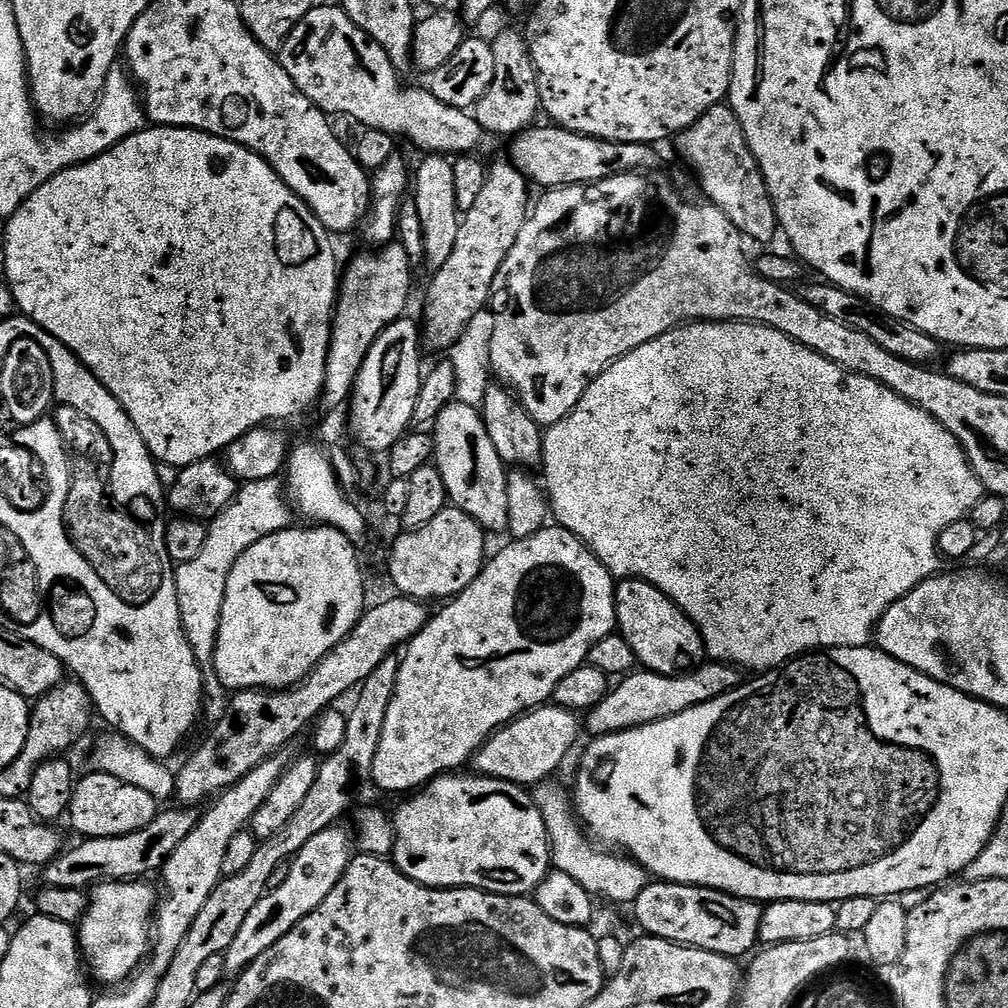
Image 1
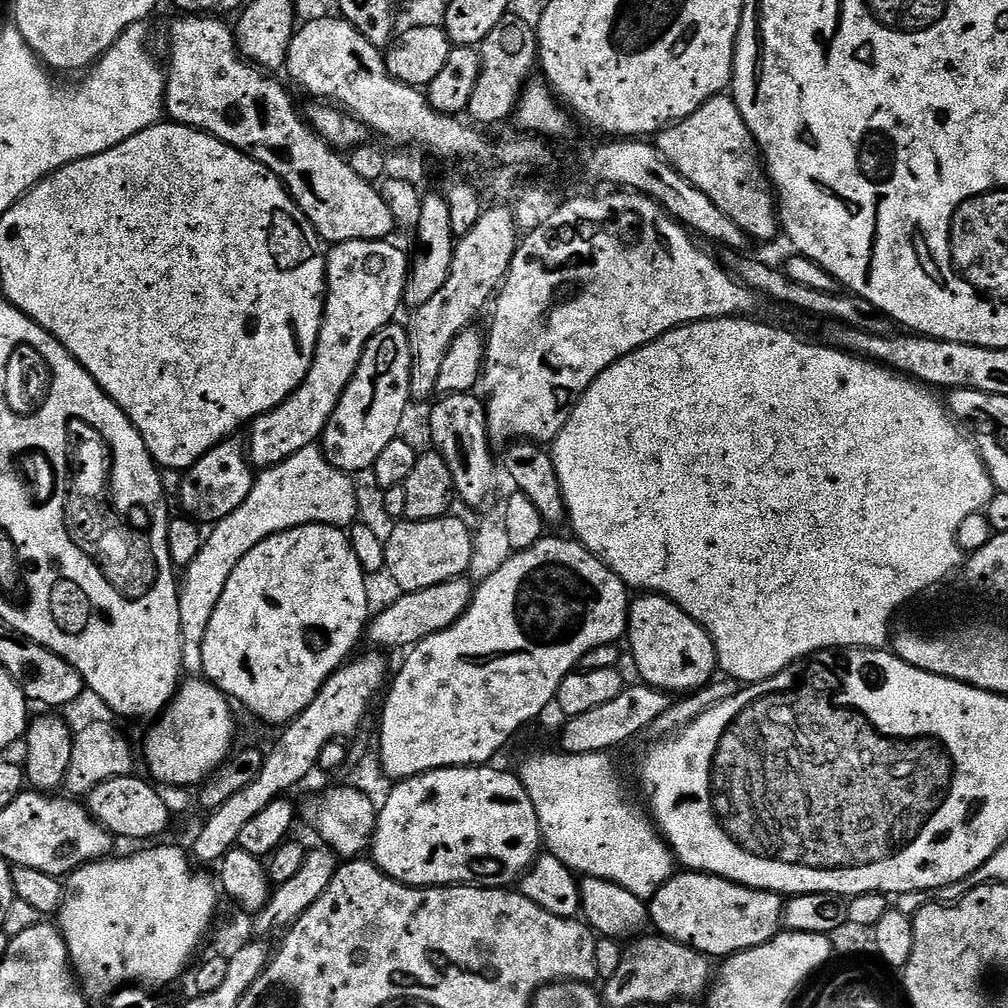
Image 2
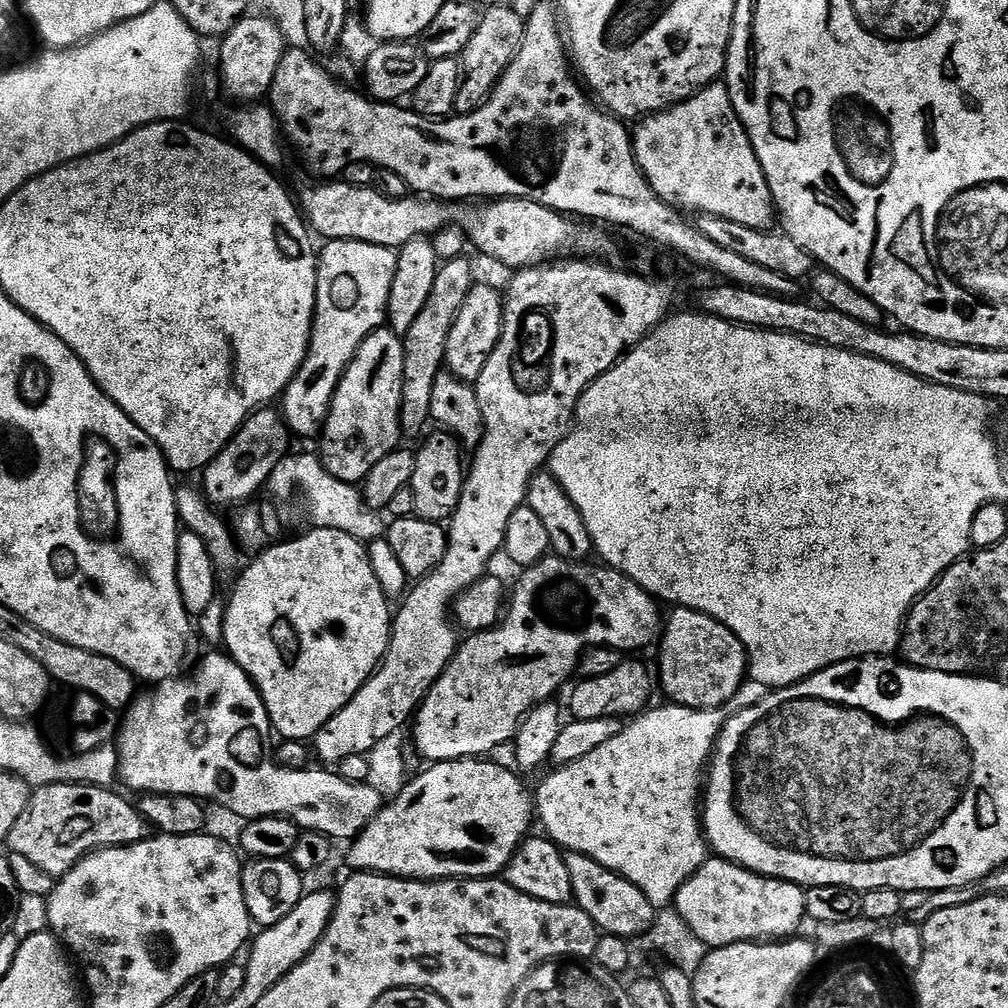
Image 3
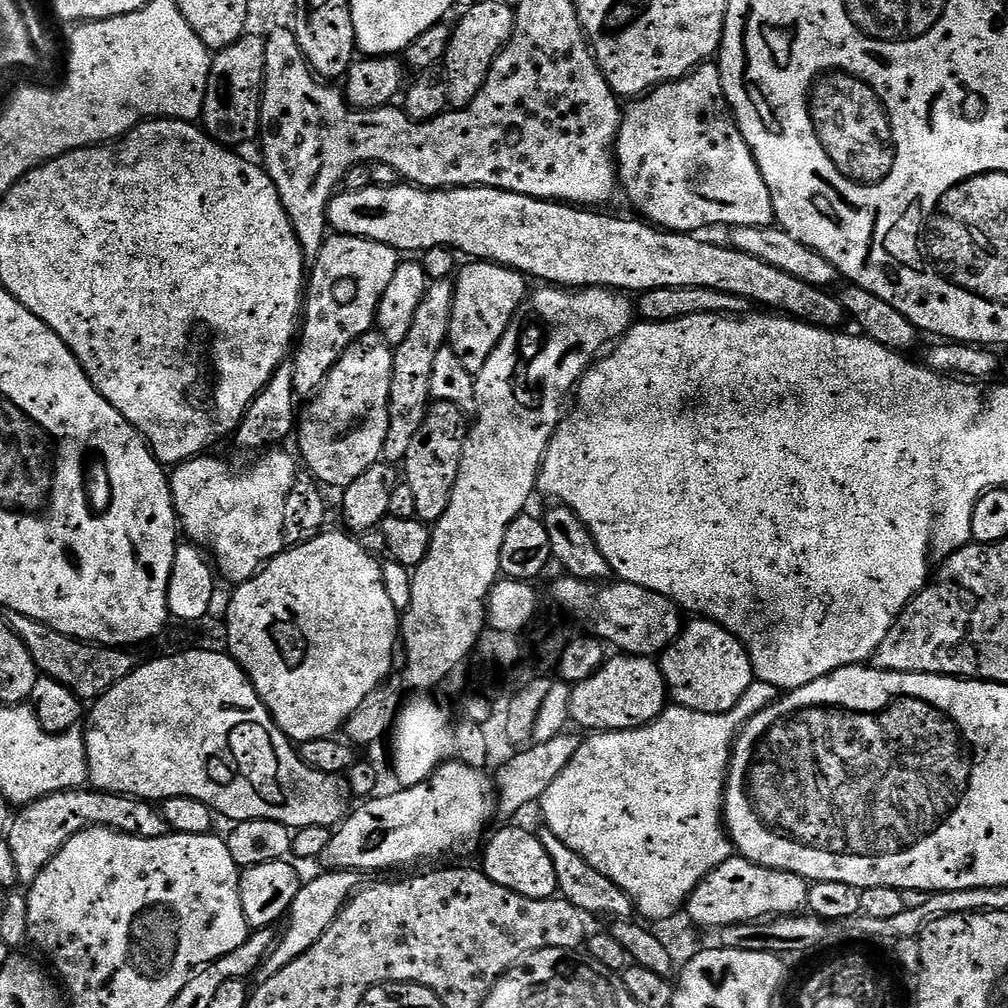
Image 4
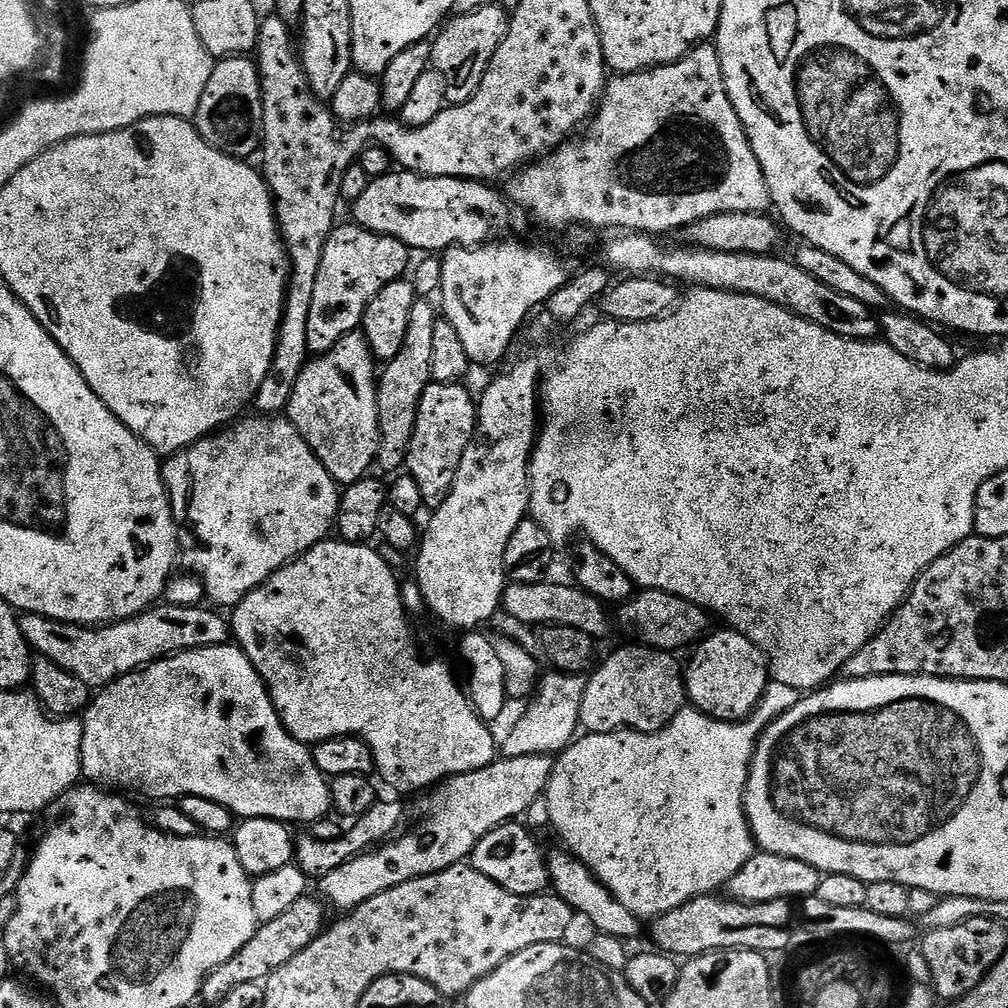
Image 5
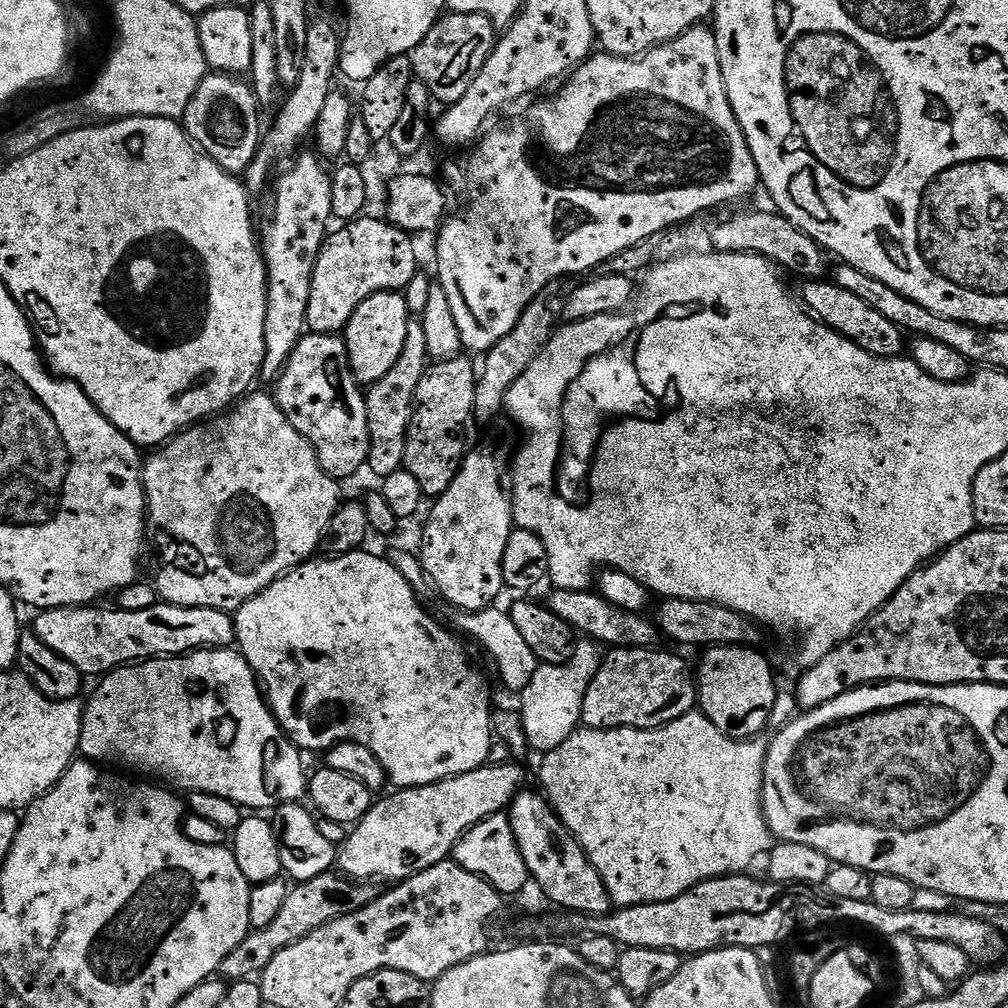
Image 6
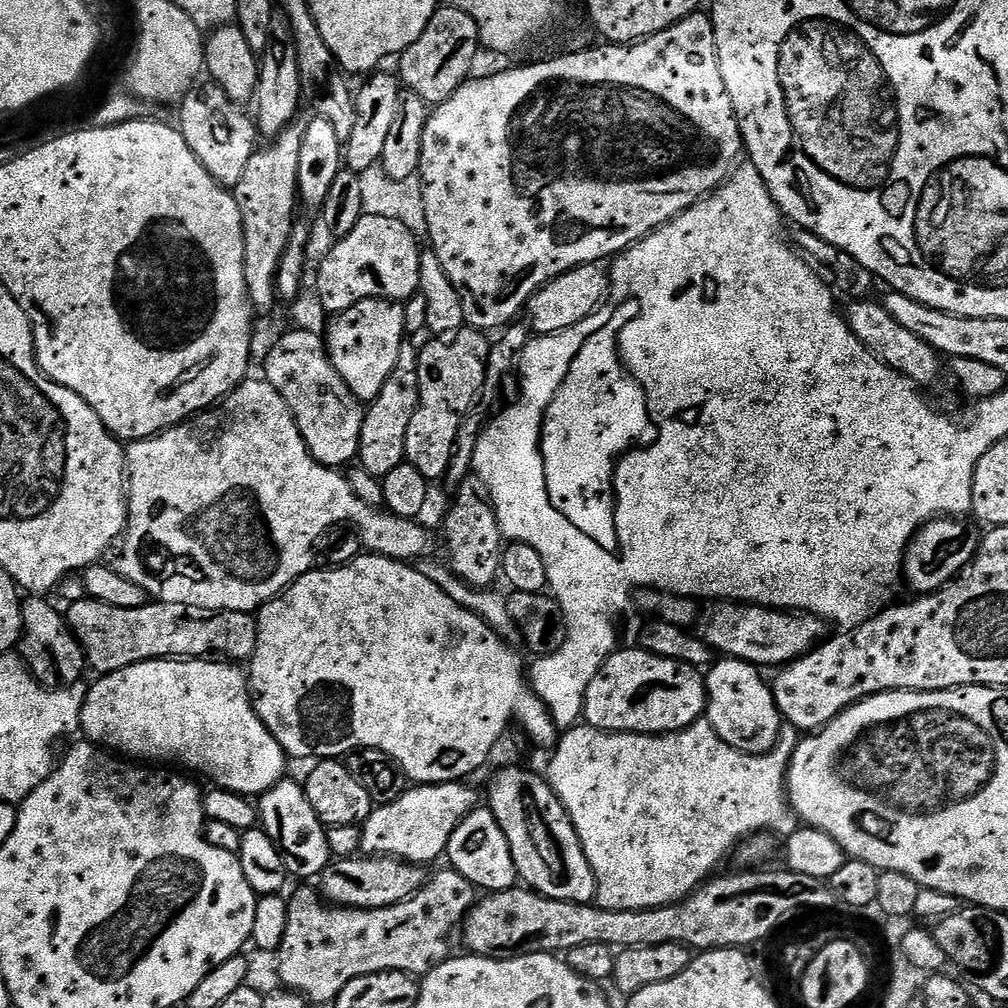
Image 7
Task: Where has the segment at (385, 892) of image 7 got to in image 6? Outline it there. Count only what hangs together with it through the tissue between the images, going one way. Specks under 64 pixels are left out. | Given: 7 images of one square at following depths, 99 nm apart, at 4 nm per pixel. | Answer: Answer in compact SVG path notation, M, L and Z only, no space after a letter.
M336 870L293 883L286 894L286 902L282 902L282 910L278 910L278 918L266 928L249 931L244 941L220 964L219 975L228 982L251 981L259 977L266 966L270 966L274 954L294 946L306 938L306 934L371 904L378 895L377 889L372 888L375 887L371 883L350 880Z

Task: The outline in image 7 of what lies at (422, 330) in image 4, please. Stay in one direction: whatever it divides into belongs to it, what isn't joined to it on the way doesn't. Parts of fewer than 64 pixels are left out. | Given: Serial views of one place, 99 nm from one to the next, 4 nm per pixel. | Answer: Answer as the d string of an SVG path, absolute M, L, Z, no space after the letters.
M406 342L398 350L398 362L386 378L386 386L367 405L362 422L360 439L359 467L366 469L371 476L384 477L394 470L394 466L405 463L406 430L410 430L410 418L414 418L420 407L420 387L418 386L418 362L420 354L417 345Z

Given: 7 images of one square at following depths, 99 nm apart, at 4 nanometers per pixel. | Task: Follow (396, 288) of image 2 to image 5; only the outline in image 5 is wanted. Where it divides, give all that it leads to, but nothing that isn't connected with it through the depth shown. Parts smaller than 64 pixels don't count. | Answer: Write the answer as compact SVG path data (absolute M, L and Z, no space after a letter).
M348 222L345 228L333 228L322 250L322 266L318 266L318 282L314 282L314 298L310 301L310 322L306 322L309 353L326 353L346 334L357 331L364 323L364 311L370 306L372 299L390 282L401 279L409 271L408 256L409 248L392 236L367 232L352 222Z

